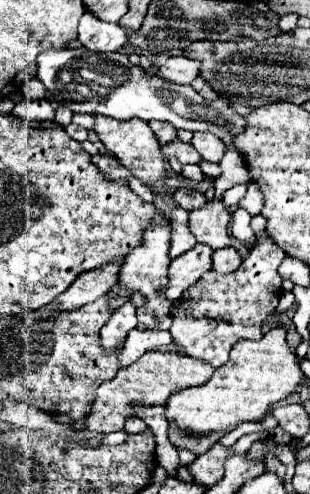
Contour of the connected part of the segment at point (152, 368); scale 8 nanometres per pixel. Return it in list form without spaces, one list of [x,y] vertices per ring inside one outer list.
[[[162,350],[144,352],[128,368],[120,368],[116,378],[108,382],[100,382],[100,386],[96,388],[96,398],[92,402],[90,412],[84,416],[82,426],[74,428],[74,442],[90,447],[99,446],[106,434],[124,430],[126,420],[134,416],[132,406],[160,406],[174,392],[188,386],[204,384],[212,376],[212,372],[214,368],[208,366],[208,362],[188,358],[188,354],[162,352]]]

